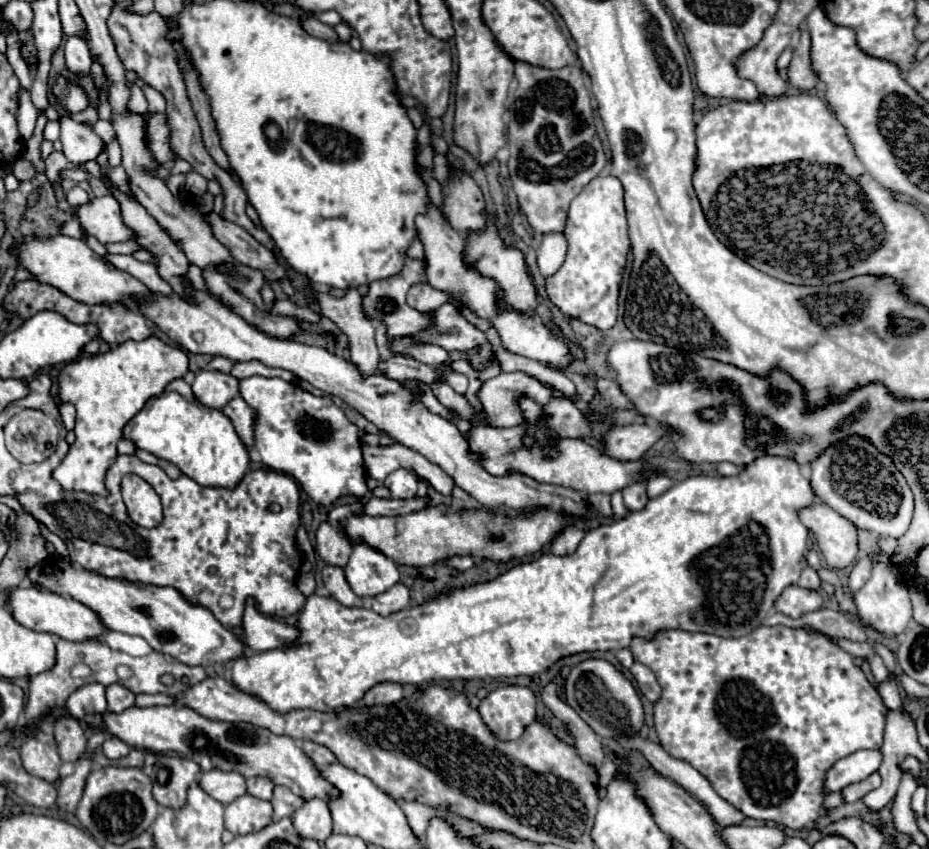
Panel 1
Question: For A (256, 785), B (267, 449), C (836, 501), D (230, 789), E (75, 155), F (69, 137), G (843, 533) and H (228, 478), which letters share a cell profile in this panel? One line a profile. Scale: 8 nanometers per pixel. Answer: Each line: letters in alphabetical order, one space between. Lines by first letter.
A
B
C
D
E F
G
H

